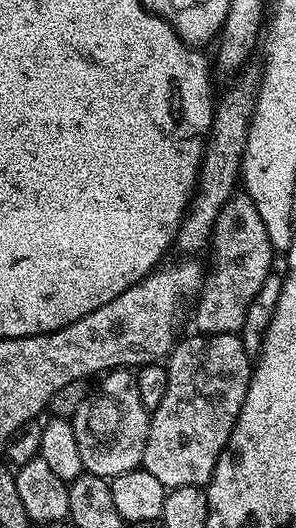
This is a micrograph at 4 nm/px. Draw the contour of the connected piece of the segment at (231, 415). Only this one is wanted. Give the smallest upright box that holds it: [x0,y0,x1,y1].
[143,333,253,489]

